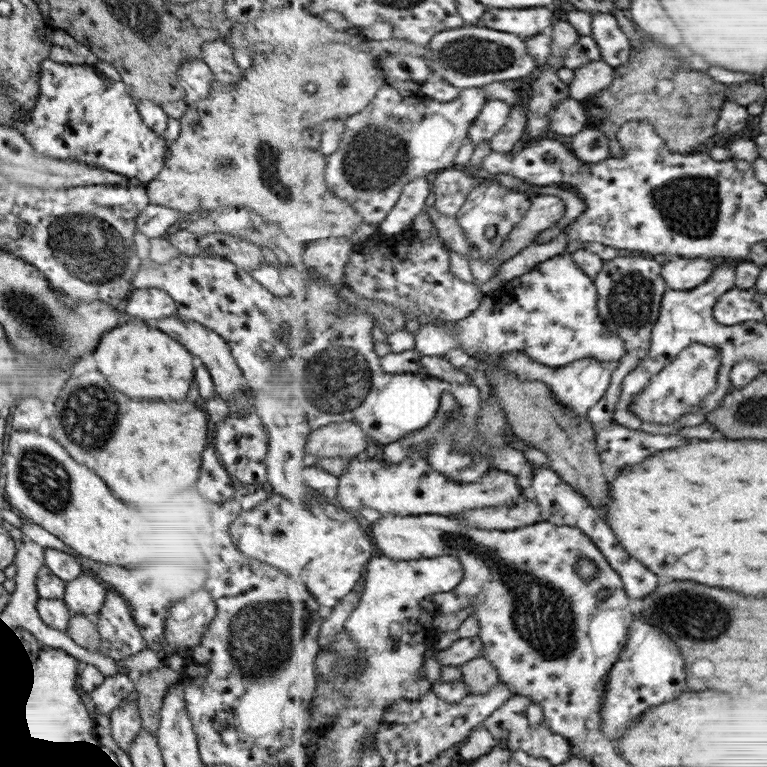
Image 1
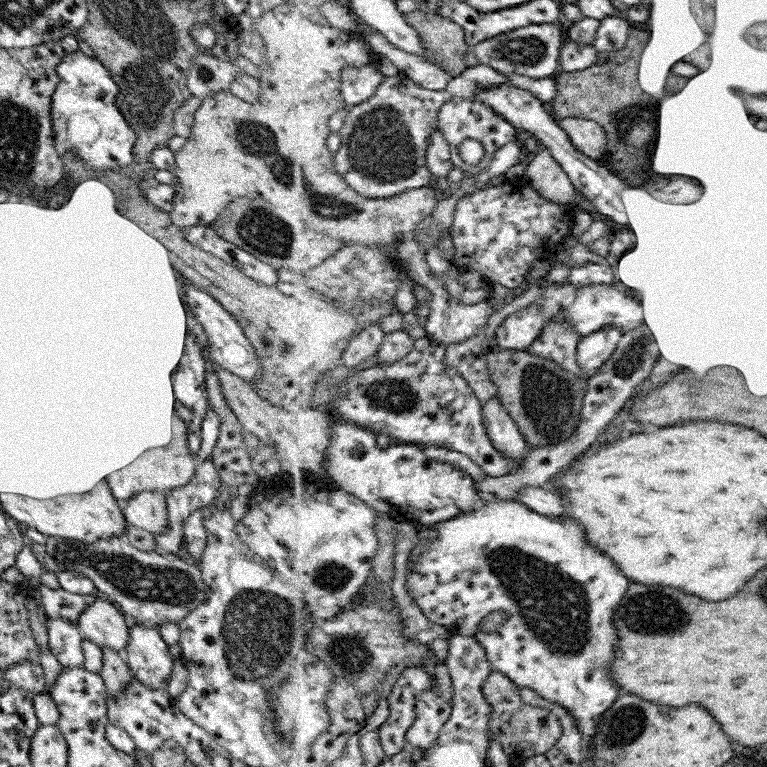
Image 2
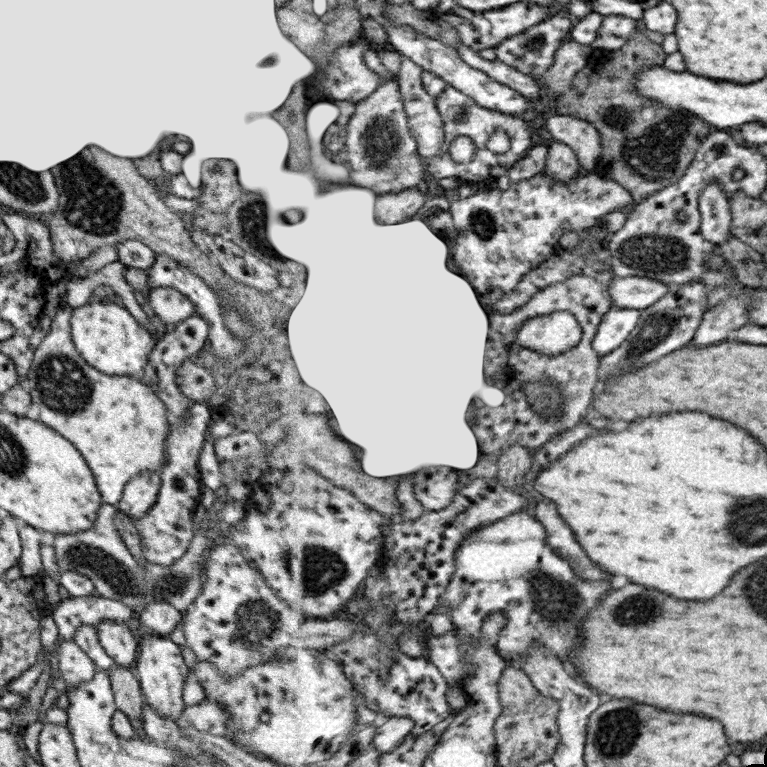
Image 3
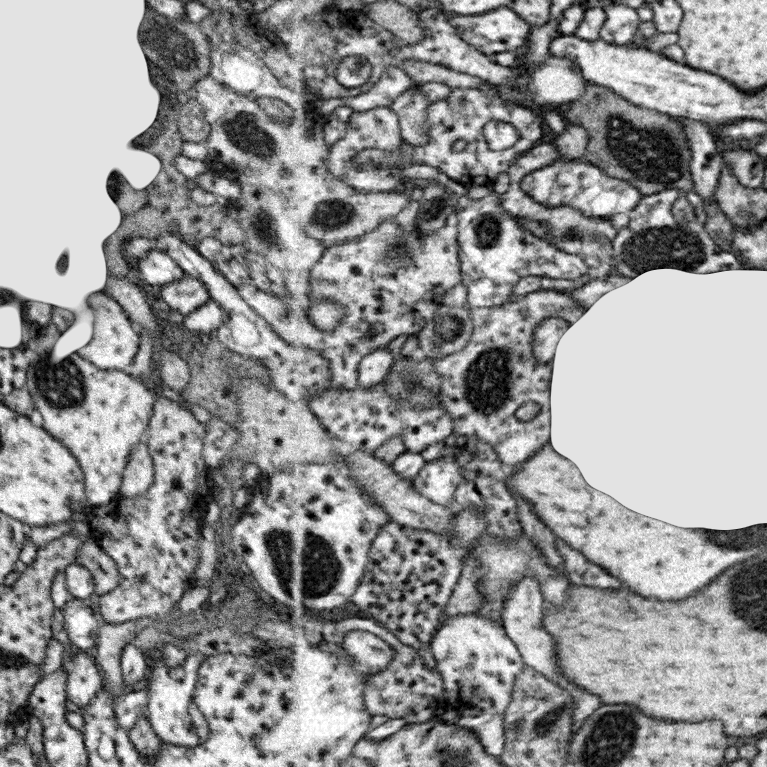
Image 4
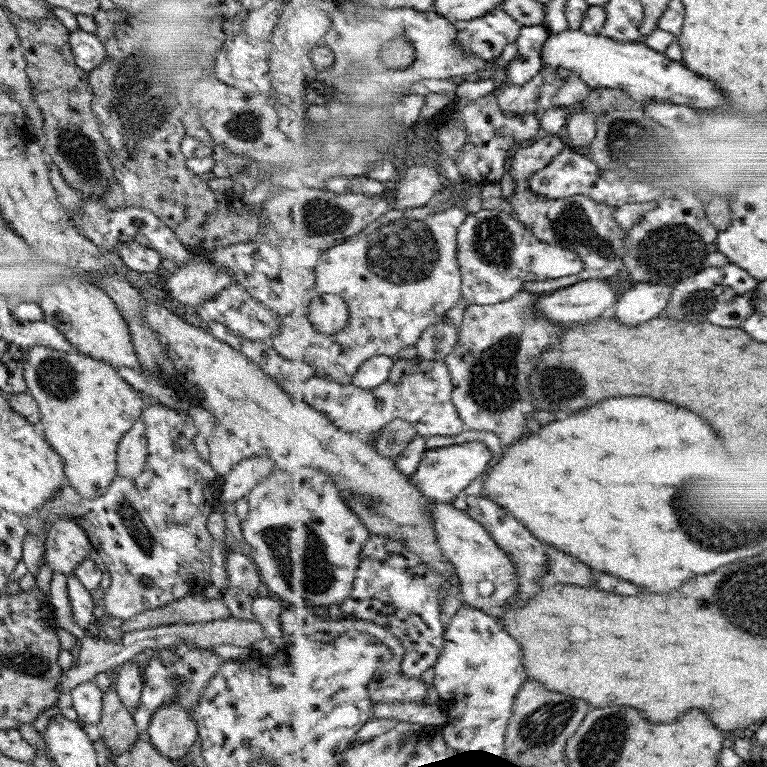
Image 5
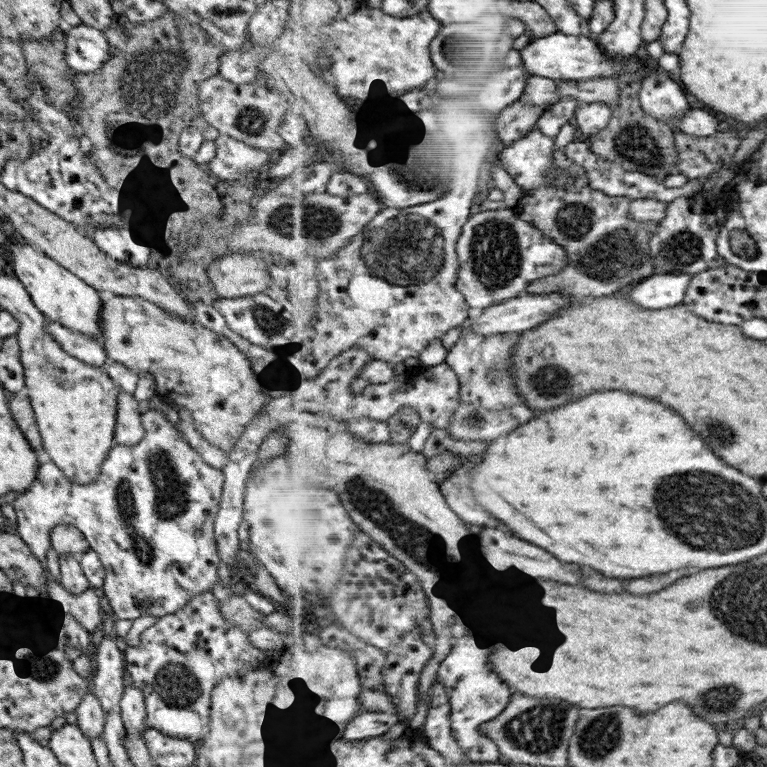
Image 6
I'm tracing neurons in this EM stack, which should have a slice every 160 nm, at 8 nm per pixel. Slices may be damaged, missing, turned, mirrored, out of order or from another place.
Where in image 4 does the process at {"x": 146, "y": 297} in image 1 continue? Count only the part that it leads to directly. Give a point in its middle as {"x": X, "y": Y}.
{"x": 187, "y": 294}

